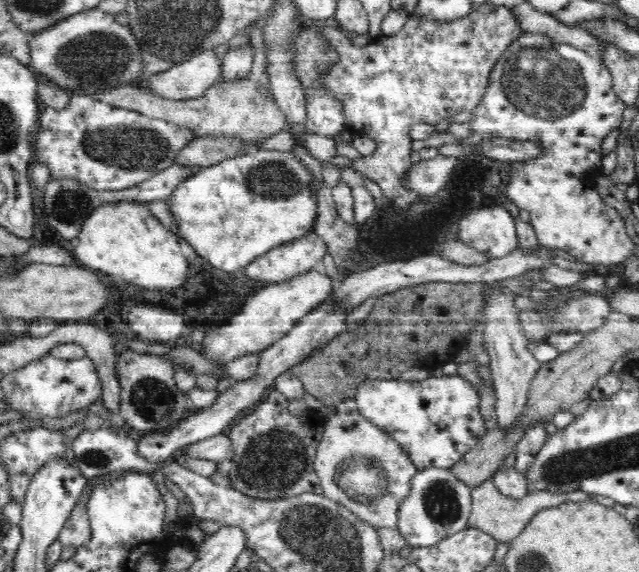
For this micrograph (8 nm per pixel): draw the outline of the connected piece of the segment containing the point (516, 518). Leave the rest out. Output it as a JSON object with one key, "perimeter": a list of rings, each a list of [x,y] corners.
{"perimeter":[[[492,477],[484,480],[483,483],[471,489],[472,508],[471,515],[468,517],[468,526],[477,527],[478,530],[485,531],[486,534],[494,537],[498,543],[509,542],[524,530],[524,527],[531,521],[532,516],[538,511],[564,504],[571,499],[572,501],[596,501],[589,494],[576,491],[568,494],[550,494],[550,492],[528,492],[524,498],[510,498],[496,488]]]}

